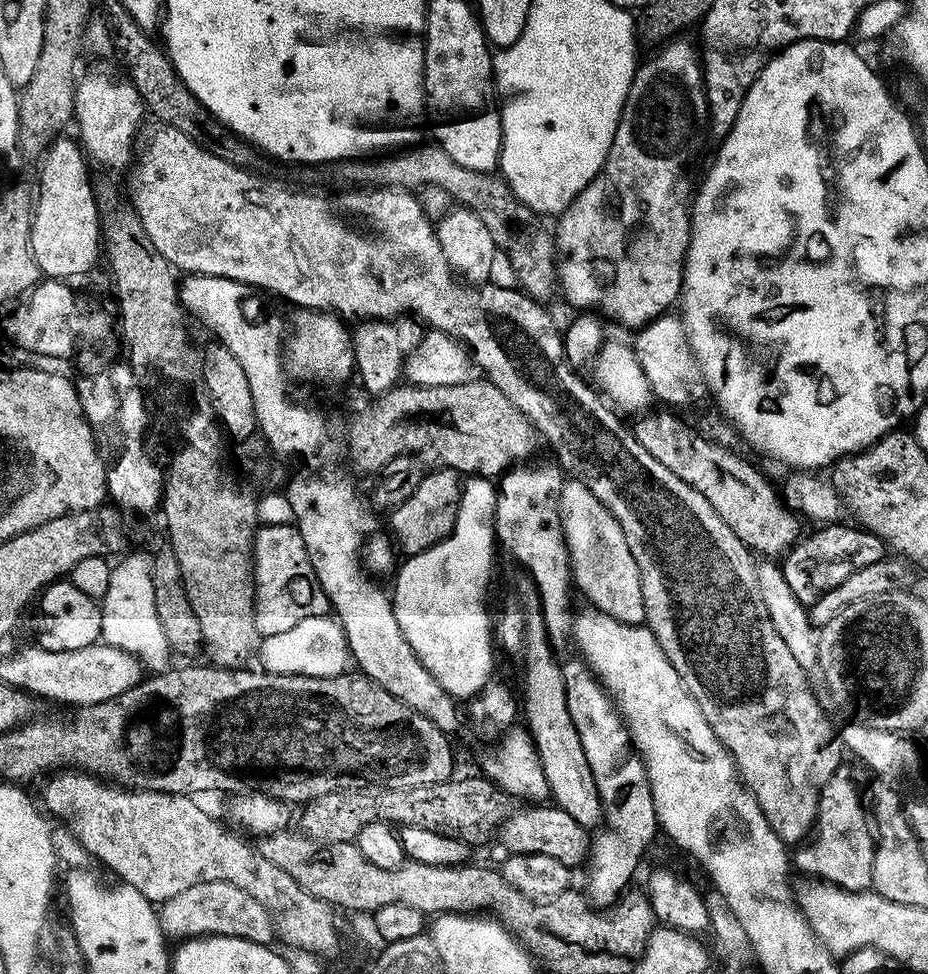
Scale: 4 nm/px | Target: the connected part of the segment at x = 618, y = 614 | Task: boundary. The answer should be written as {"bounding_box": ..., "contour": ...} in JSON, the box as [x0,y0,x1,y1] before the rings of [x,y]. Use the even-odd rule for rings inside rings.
{"bounding_box":[560,479,646,624],"contour":[[[565,479],[560,491],[560,521],[564,531],[564,544],[568,547],[568,562],[570,565],[570,576],[582,591],[588,595],[587,603],[597,608],[600,612],[610,614],[615,620],[623,624],[644,624],[646,615],[644,603],[642,602],[642,586],[640,585],[640,571],[634,562],[634,554],[630,554],[630,546],[626,546],[626,538],[622,526],[614,518],[612,511],[580,480]]]}

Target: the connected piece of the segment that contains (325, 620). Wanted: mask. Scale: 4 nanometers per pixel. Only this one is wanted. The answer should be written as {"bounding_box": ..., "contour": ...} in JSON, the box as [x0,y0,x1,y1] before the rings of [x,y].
{"bounding_box":[258,614,350,678],"contour":[[[309,614],[305,620],[292,622],[289,628],[281,627],[273,636],[264,636],[258,644],[258,660],[262,663],[263,671],[287,676],[313,676],[314,678],[330,678],[349,671],[350,653],[348,639],[339,620],[328,614]]]}

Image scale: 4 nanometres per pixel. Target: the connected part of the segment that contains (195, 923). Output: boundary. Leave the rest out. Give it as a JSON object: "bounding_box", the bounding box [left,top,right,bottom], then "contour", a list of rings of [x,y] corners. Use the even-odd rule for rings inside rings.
{"bounding_box":[158,882,277,945],"contour":[[[202,882],[174,894],[165,904],[158,908],[160,924],[165,937],[195,938],[198,936],[240,936],[243,940],[271,945],[277,939],[270,914],[262,910],[255,898],[250,898],[246,890],[238,890],[230,882]]]}

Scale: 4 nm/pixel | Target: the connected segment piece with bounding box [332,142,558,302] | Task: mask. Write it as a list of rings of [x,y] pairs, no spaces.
[[[435,142],[424,144],[421,148],[409,147],[407,150],[397,151],[395,154],[388,154],[385,160],[380,158],[349,158],[337,163],[332,172],[332,180],[336,184],[348,184],[344,186],[363,186],[370,188],[403,188],[405,190],[417,190],[427,186],[442,186],[447,194],[450,194],[457,205],[473,211],[486,224],[490,235],[496,244],[497,249],[514,266],[516,271],[516,283],[523,291],[527,292],[534,300],[548,302],[552,295],[558,292],[558,253],[556,251],[556,237],[543,224],[541,219],[532,209],[527,208],[520,199],[512,193],[510,186],[499,175],[476,170],[466,170],[446,154],[440,145]]]

